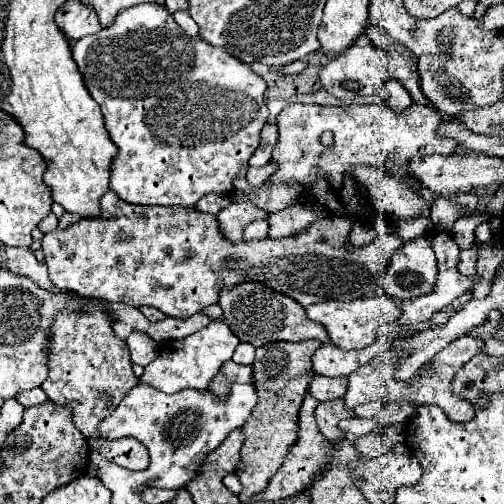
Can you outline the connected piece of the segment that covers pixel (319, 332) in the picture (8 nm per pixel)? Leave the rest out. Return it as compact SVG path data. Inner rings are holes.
M242 283L232 289L222 289L218 305L224 311L224 323L234 334L242 335L244 341L252 343L254 347L260 347L262 343L270 341L304 341L304 339L318 339L322 343L330 341L326 329L310 321L300 303L258 283ZM240 321L244 325L236 325Z

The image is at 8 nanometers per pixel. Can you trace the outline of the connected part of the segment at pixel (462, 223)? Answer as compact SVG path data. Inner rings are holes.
M483 212L478 215L460 218L454 223L451 233L461 250L474 246L476 227L488 219L489 215Z

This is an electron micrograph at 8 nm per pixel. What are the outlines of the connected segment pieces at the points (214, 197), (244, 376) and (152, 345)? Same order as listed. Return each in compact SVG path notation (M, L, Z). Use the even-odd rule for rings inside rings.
M210 193L210 195L206 195L202 201L198 201L196 203L196 209L200 209L200 211L210 211L210 213L218 213L218 211L222 211L226 205L230 203L230 199L228 199L228 195L226 193Z
M226 361L226 365L222 365L220 373L216 375L216 379L208 385L208 391L214 393L219 399L225 399L234 383L254 385L252 365L238 365L234 361Z
M142 331L130 333L128 349L130 349L132 363L142 365L142 367L146 367L150 361L154 361L154 357L158 357L158 343L152 337L146 337L146 333L142 333Z

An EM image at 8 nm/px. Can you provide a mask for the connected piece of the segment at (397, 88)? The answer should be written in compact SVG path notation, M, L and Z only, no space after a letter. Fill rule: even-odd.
M394 79L386 81L386 85L380 89L380 95L390 105L390 109L394 109L396 113L402 113L402 109L412 105L410 93L398 81L394 81Z

